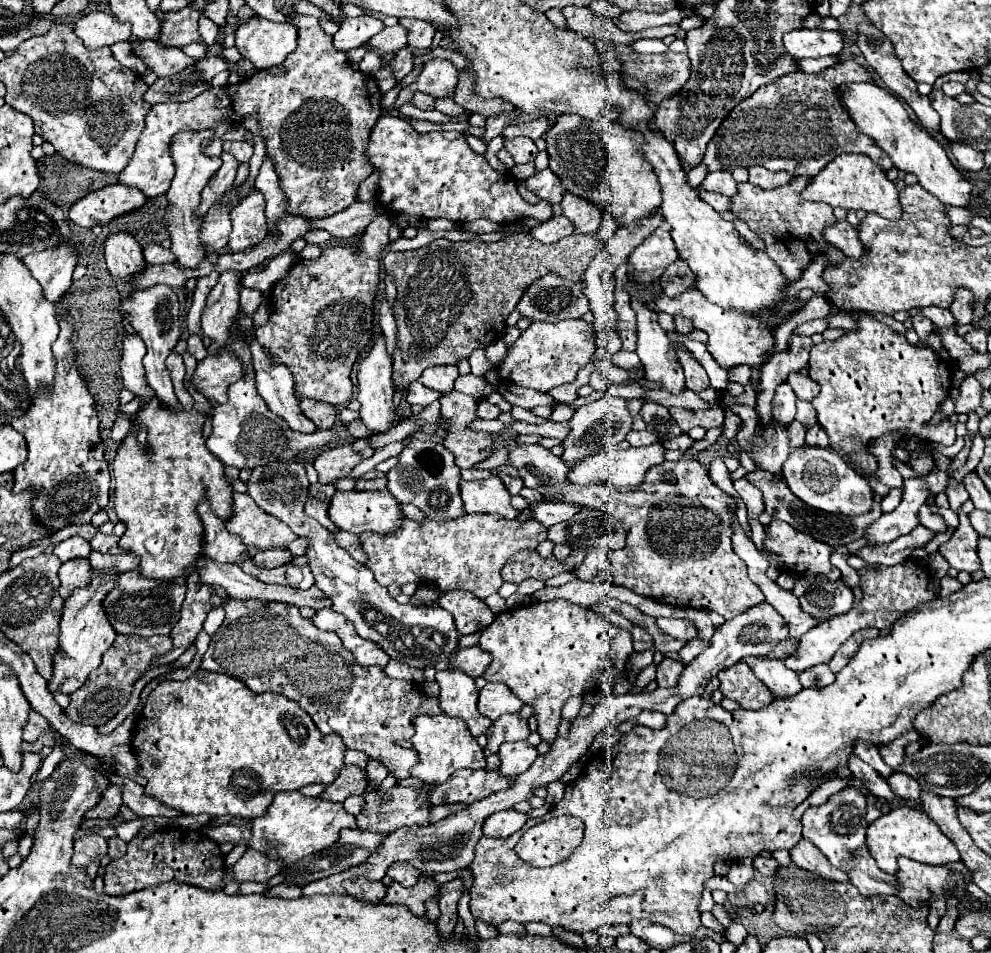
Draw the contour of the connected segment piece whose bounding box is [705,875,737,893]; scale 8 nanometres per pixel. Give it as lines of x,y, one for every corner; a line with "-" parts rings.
719,875
711,877
705,887
709,887
711,891
713,891
713,889
723,889
725,893
735,893
735,891
737,891
737,887
735,887
727,877
719,877

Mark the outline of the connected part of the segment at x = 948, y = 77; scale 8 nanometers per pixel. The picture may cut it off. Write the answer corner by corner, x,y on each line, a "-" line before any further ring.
951,72
939,77
933,85
933,90
942,88
943,84
949,81
956,81
966,84
969,79
970,76
968,72

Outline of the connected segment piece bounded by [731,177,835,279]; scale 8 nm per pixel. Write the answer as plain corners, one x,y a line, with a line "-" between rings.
793,177
793,183
785,187
777,187
773,191
765,191
761,187
753,187
749,181
739,183
737,195
731,199
731,213
745,221
751,231
755,231
767,245
767,255
781,267
781,273
787,279
797,279
801,269
811,263
817,251
825,251
829,243
821,239
821,229
829,223
835,223
833,207
825,203
811,203
801,199
801,191
809,183
809,177

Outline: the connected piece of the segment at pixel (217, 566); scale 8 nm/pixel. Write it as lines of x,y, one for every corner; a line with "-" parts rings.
205,559
197,561
195,565
199,569
199,575
205,583
211,585
219,585
227,591
227,595
231,599
259,599
259,601
281,601
281,603
289,603
295,607
311,607
311,609
323,609
323,607
331,607
329,599
323,595
323,591
319,591
315,585
307,591
301,589
293,589
293,587
285,587
285,585
265,585
259,579
247,575
239,565
223,565
223,563
205,563

